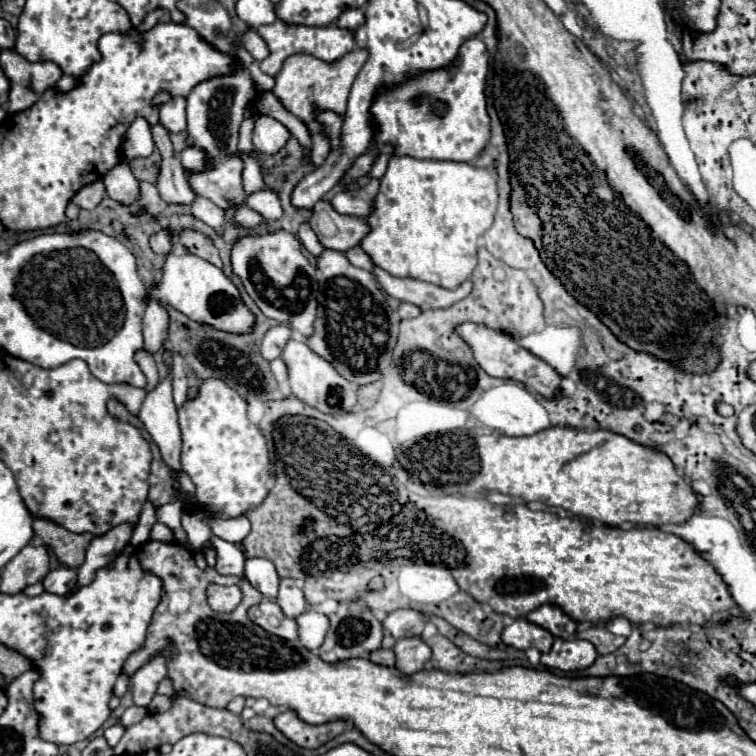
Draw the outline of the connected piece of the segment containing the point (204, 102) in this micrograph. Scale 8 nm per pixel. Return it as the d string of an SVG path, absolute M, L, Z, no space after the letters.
M237 60L239 70L233 76L211 78L201 82L193 88L187 96L187 136L191 146L201 146L205 154L209 154L209 162L217 162L213 170L205 170L205 174L189 174L185 170L187 182L197 196L203 196L217 204L219 208L227 210L239 206L247 200L247 192L243 188L243 158L237 156L237 142L239 142L239 126L243 122L243 112L255 98L255 88L249 72Z

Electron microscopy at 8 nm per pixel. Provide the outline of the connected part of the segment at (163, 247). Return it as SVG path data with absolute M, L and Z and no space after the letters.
M163 228L161 232L157 232L157 234L151 236L151 250L155 254L169 254L173 250L171 238L173 238L173 232L167 230L167 228Z

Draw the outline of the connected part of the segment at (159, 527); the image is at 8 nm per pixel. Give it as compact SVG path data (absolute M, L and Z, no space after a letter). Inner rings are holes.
M156 522L151 530L150 539L154 541L172 542L174 540L173 532L164 524Z

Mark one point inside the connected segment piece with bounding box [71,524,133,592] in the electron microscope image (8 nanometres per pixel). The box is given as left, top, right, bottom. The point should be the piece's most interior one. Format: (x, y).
(103, 549)

